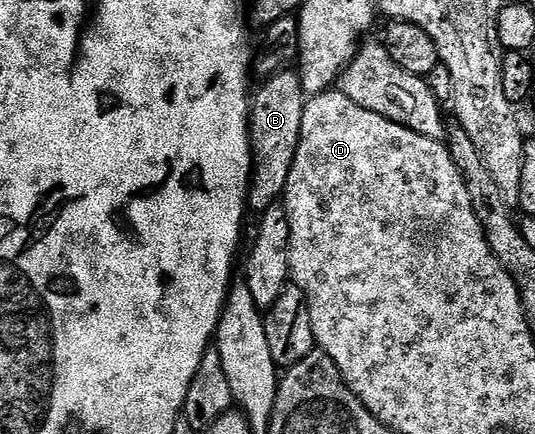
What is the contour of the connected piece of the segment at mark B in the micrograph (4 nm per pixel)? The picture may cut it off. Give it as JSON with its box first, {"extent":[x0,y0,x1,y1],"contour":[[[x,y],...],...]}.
{"extent":[249,69,308,213],"contour":[[[282,69],[271,78],[264,78],[259,92],[254,92],[249,103],[251,129],[251,190],[249,207],[255,213],[269,209],[280,202],[287,188],[289,173],[297,157],[297,145],[301,141],[301,121],[305,117],[308,96],[303,94],[303,83],[298,70]]]}

